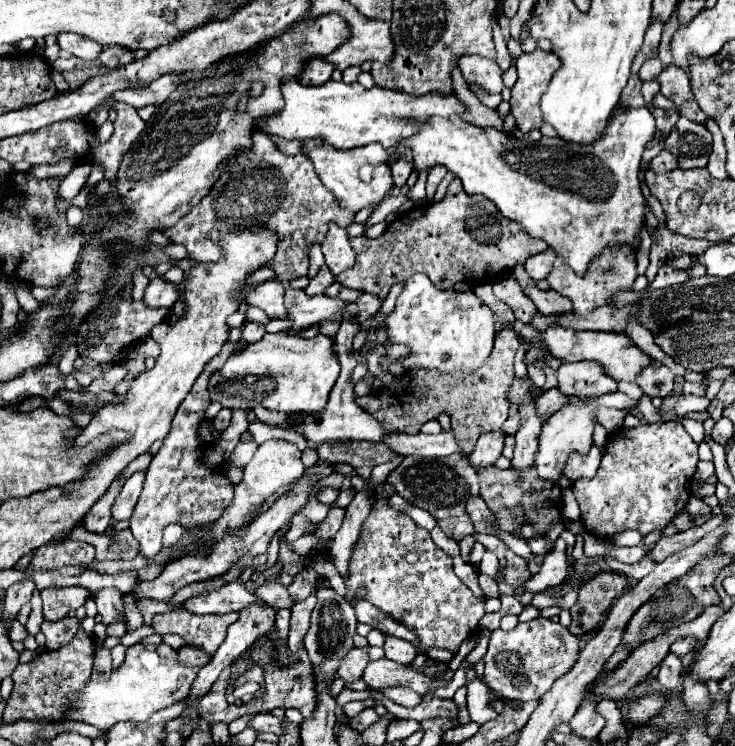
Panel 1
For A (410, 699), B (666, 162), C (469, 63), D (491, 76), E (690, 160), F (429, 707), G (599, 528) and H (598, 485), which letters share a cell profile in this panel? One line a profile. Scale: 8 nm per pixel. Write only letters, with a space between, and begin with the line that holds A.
A
B
C D
E
F
G H

